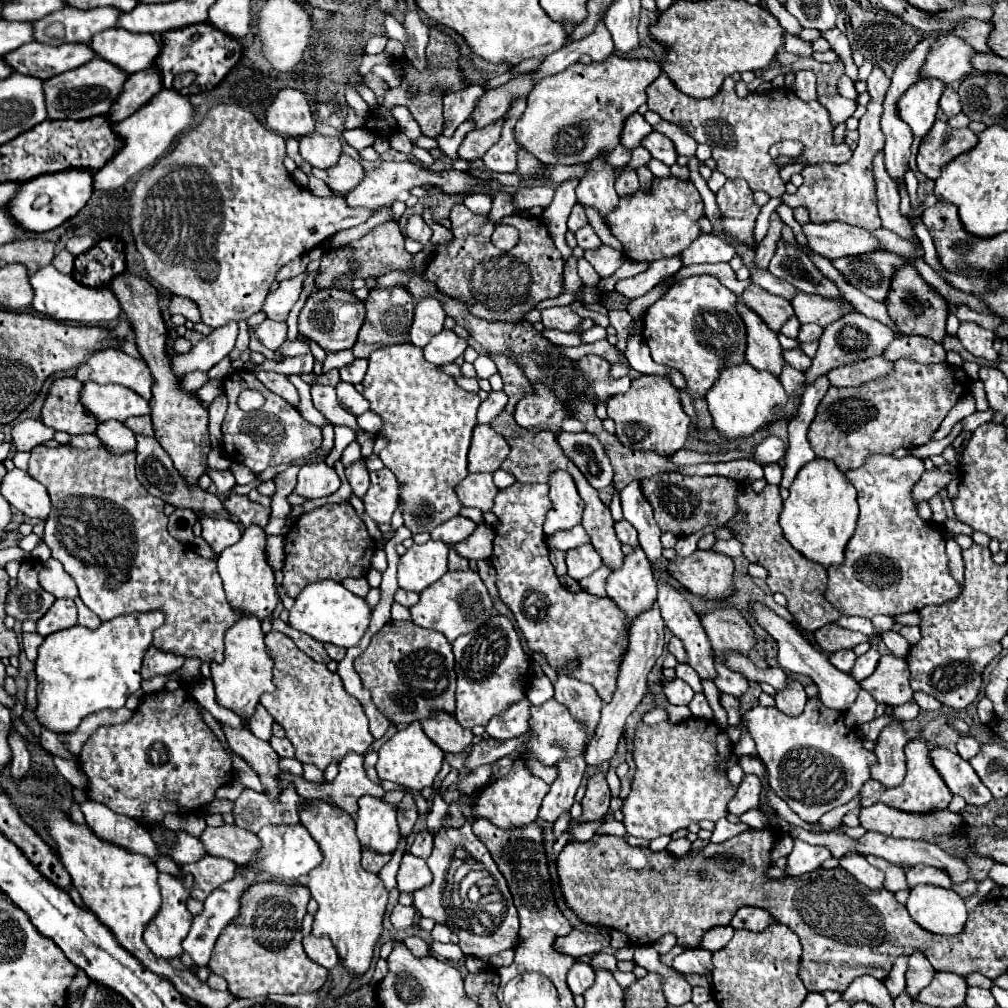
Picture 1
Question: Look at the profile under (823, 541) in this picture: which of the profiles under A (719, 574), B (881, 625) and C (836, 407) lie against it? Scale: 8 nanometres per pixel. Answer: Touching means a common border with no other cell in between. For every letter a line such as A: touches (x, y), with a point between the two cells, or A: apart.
A: apart
B: apart
C: touches (832, 460)

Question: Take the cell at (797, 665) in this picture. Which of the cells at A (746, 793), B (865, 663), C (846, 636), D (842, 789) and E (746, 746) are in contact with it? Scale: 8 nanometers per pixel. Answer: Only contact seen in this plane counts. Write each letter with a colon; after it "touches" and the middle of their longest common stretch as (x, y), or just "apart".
A: apart
B: touches (853, 678)
C: touches (820, 649)
D: touches (829, 706)
E: apart

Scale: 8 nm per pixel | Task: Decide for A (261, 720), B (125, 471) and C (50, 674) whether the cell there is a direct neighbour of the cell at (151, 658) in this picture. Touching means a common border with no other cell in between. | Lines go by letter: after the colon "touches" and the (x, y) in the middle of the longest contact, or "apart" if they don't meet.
A: apart
B: touches (169, 651)
C: touches (143, 662)

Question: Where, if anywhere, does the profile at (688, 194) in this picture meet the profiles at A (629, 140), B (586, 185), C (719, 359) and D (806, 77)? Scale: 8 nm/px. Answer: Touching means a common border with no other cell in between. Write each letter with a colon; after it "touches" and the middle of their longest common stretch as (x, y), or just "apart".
A: apart
B: touches (614, 209)
C: apart
D: apart

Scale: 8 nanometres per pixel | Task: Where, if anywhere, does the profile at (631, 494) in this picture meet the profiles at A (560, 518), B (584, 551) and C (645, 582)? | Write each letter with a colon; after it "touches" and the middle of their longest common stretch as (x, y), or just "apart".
A: apart
B: apart
C: touches (645, 555)

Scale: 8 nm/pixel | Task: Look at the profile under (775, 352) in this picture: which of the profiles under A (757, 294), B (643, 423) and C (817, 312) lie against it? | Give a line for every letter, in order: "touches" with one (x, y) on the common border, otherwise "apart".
A: touches (758, 315)
B: apart
C: apart

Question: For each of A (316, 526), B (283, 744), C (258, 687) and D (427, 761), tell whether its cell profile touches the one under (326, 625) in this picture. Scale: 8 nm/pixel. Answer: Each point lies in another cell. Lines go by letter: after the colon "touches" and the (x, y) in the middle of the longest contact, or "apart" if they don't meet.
A: touches (318, 581)
B: apart
C: apart
D: apart

